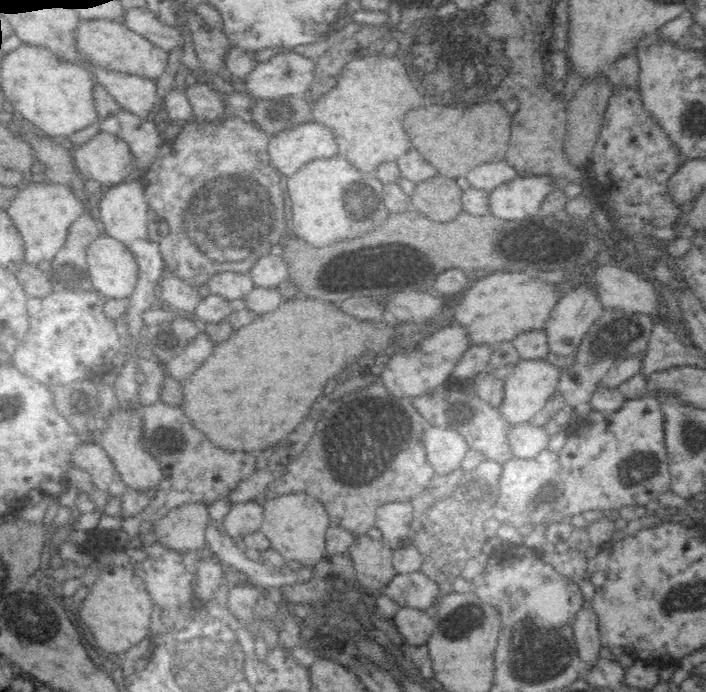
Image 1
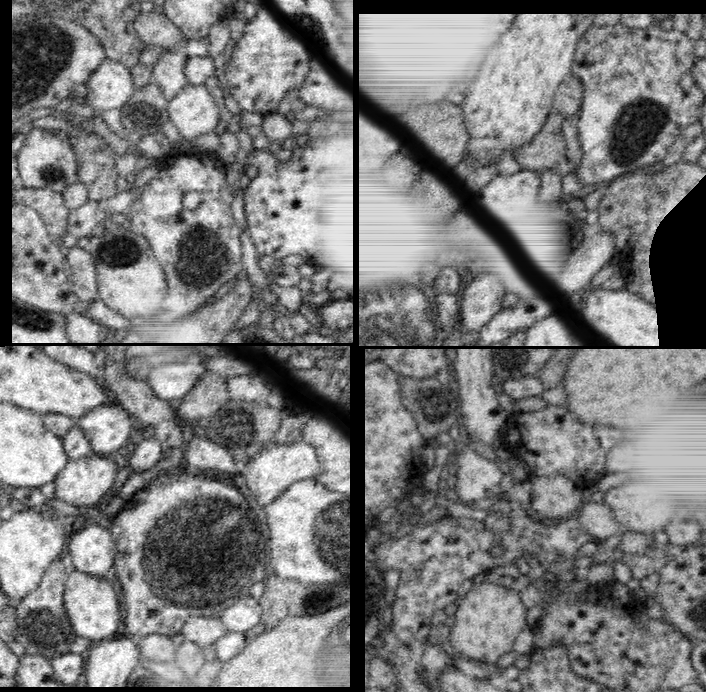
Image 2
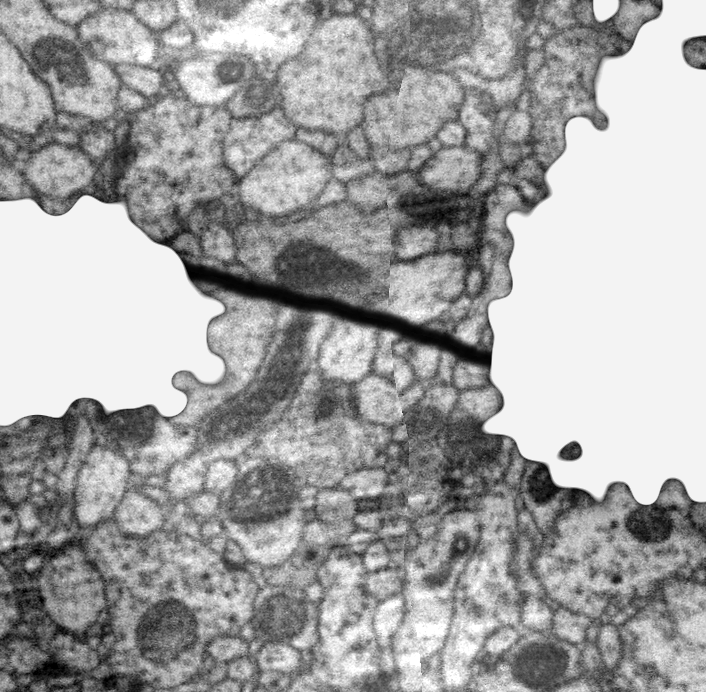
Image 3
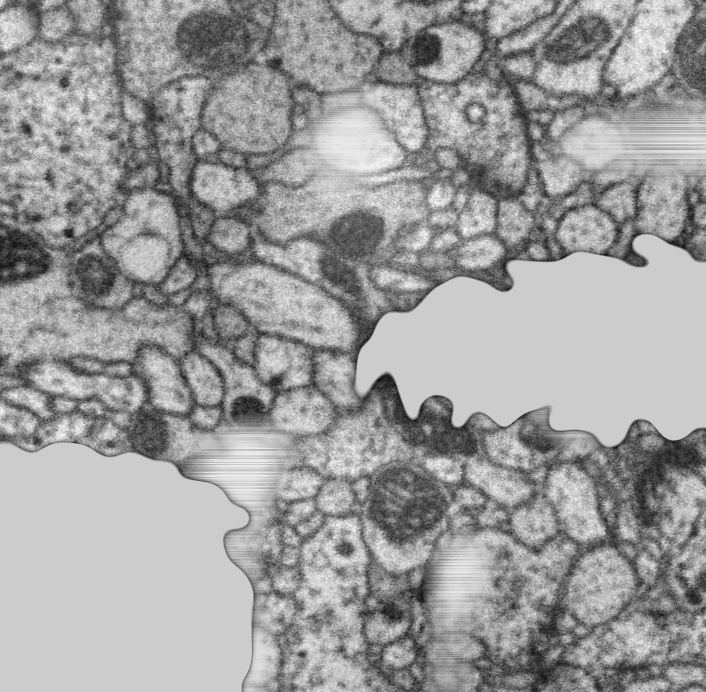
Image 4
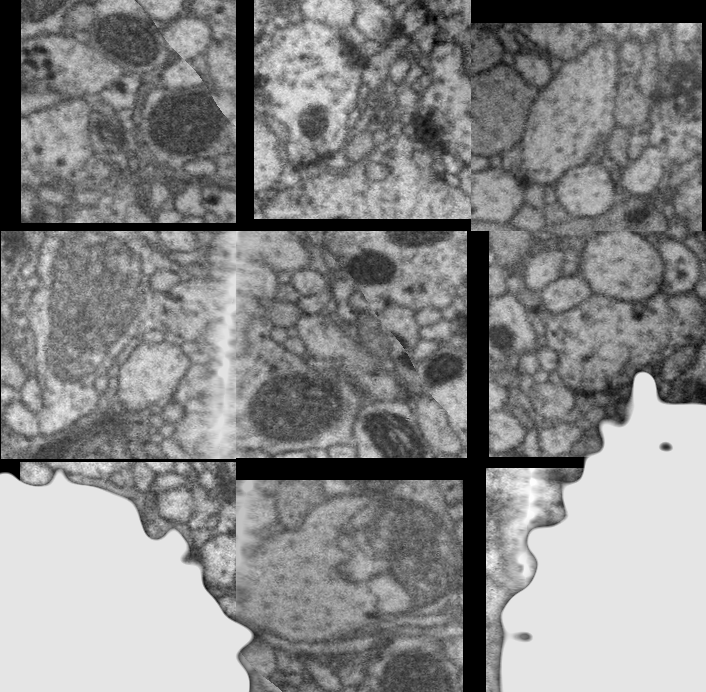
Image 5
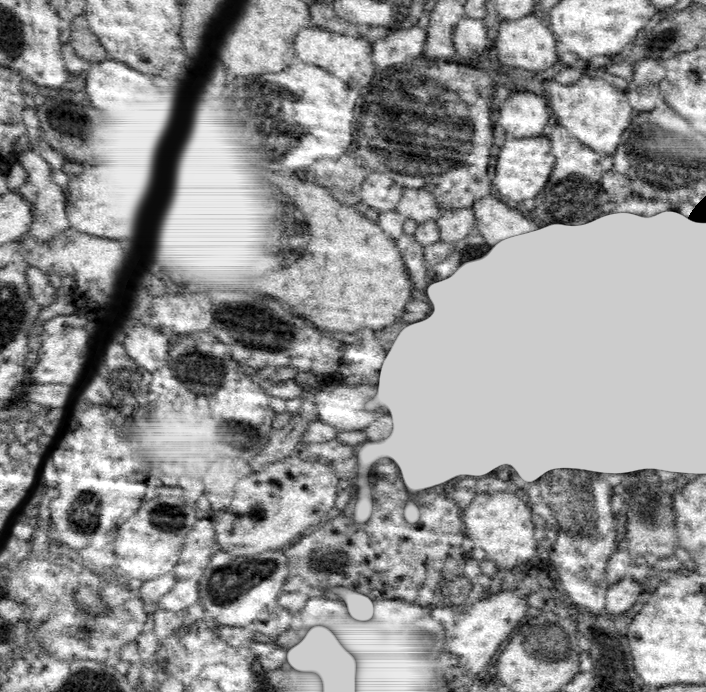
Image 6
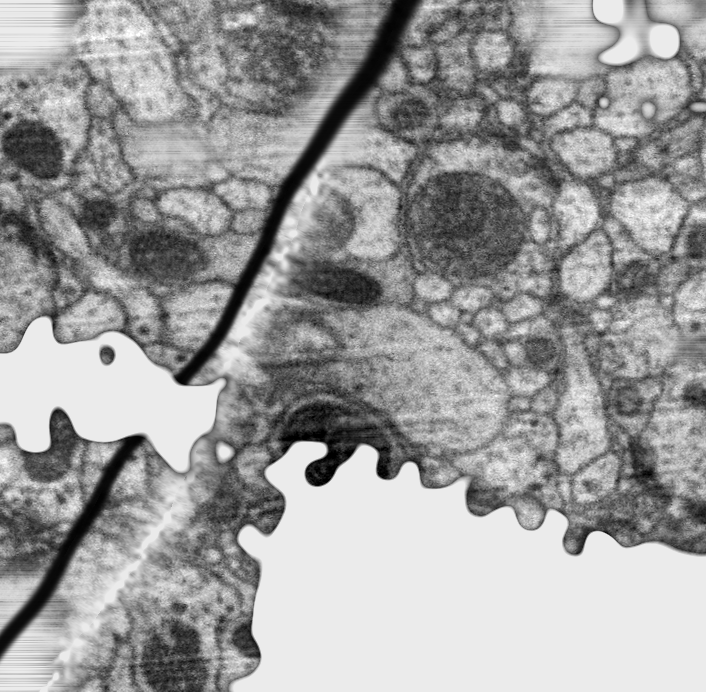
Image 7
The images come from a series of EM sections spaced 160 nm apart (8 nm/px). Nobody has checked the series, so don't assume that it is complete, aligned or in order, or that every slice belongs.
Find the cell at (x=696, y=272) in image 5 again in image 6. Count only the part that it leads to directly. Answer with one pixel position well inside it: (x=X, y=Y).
(x=44, y=196)

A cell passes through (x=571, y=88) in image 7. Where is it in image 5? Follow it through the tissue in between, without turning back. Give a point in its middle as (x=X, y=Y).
(x=178, y=504)

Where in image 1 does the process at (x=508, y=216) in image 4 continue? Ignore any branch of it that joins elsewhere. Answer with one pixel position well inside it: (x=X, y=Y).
(x=176, y=294)

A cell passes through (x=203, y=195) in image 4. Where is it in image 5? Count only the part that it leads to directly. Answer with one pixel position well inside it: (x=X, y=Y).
(x=589, y=191)

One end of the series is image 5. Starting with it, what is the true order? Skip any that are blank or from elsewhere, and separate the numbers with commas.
5, 6, 2, 7, 1, 3, 4

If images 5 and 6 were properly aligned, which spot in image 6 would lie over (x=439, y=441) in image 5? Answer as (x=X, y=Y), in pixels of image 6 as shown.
(x=181, y=575)

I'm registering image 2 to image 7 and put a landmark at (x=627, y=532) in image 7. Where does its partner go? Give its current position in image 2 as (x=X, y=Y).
(x=441, y=539)

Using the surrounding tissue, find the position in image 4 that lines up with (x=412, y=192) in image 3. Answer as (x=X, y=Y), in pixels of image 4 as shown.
(x=236, y=199)

